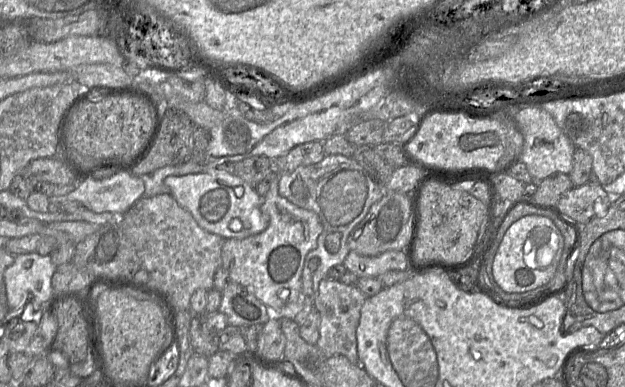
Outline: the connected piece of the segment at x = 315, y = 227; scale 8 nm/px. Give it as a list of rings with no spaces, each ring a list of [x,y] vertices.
[[[274,163],[274,171],[270,175],[270,189],[267,194],[262,197],[262,205],[261,211],[264,216],[267,217],[269,222],[268,227],[259,234],[248,236],[246,238],[237,239],[237,238],[230,238],[226,239],[225,243],[222,247],[222,266],[226,269],[231,277],[232,282],[236,282],[242,286],[244,286],[250,293],[252,293],[257,299],[259,299],[262,303],[269,307],[269,309],[273,312],[273,314],[277,314],[279,317],[289,317],[294,319],[304,308],[304,293],[303,293],[303,284],[302,284],[302,272],[304,269],[306,257],[308,253],[313,250],[317,246],[317,240],[319,235],[322,233],[323,226],[322,223],[316,213],[313,211],[307,210],[305,208],[301,208],[299,206],[294,205],[284,197],[280,196],[279,194],[279,181],[281,174],[275,170],[275,163]]]

